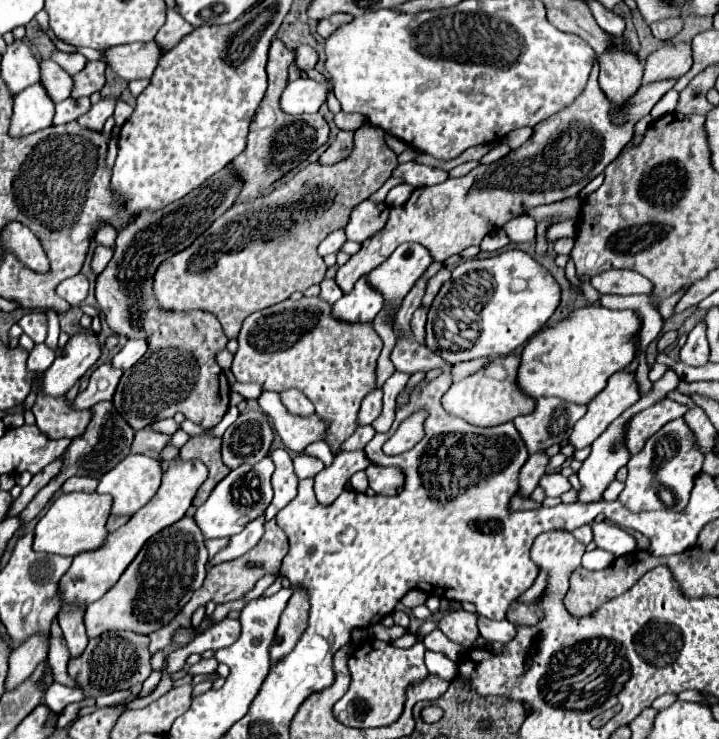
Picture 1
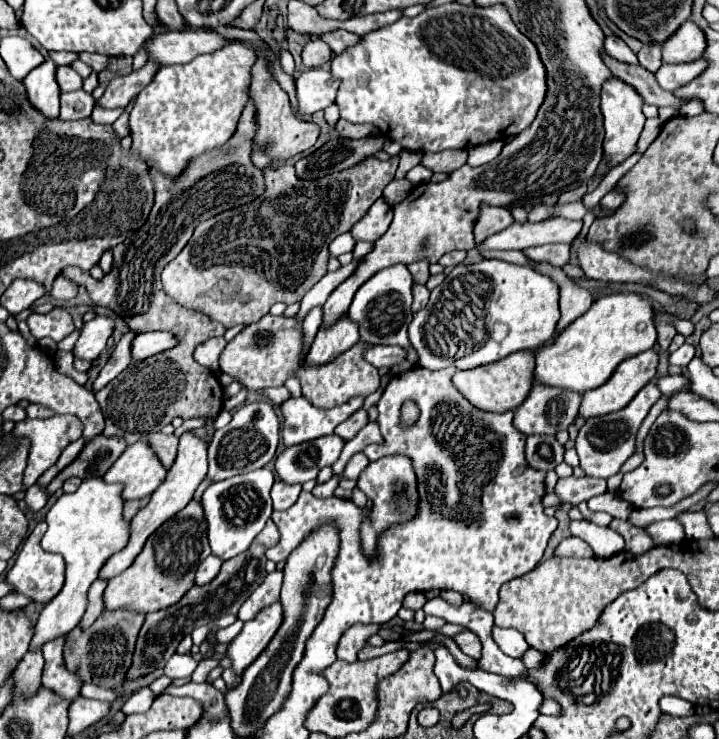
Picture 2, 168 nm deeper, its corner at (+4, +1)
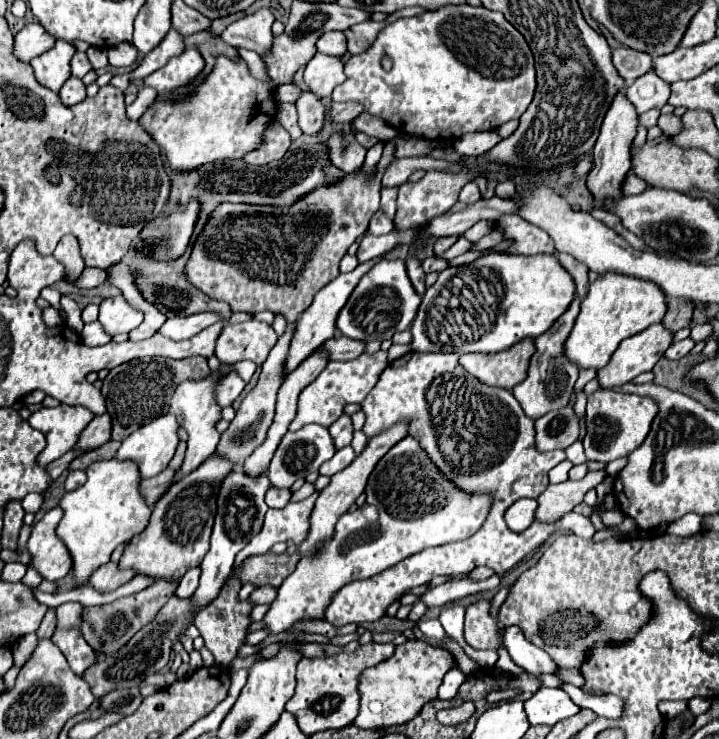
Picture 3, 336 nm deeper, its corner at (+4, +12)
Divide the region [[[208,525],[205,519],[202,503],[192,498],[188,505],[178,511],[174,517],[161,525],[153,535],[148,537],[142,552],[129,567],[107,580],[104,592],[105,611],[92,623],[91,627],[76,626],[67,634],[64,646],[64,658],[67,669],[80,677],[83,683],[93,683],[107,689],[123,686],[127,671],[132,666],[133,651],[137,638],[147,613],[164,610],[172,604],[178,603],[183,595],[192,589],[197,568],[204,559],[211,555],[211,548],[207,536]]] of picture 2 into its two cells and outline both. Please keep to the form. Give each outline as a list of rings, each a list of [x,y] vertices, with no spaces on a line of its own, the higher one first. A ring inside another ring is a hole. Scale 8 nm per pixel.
[[[192,498],[188,505],[148,537],[142,552],[129,567],[107,580],[104,592],[105,610],[127,610],[147,614],[178,603],[192,589],[197,568],[211,555],[208,525],[202,503]]]
[[[105,610],[91,627],[76,626],[67,634],[64,658],[67,669],[83,683],[93,683],[107,689],[123,686],[127,671],[132,666],[133,651],[146,614],[127,610]]]

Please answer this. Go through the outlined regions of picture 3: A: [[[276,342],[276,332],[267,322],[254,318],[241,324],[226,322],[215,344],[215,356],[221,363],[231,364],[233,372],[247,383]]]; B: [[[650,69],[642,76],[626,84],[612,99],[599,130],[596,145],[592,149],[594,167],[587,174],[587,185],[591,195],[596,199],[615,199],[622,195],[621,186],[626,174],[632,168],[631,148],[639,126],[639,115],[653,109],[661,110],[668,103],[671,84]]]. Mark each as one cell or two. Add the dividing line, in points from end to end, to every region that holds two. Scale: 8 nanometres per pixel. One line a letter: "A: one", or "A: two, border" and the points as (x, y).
A: two, border (231, 365), (235, 361), (249, 359), (256, 367)
B: two, border (623, 89), (631, 102), (638, 115)

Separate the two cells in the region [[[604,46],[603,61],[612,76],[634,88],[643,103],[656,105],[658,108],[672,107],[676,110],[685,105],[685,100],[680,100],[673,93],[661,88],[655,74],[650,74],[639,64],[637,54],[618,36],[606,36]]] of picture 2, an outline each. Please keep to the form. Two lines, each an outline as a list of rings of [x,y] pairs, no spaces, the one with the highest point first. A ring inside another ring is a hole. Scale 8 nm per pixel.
[[[609,35],[605,37],[605,53],[611,59],[617,59],[619,63],[638,65],[637,54],[633,53],[630,47],[618,38],[618,36]]]
[[[605,51],[602,55],[603,61],[612,76],[634,88],[643,103],[656,105],[658,108],[672,107],[676,110],[685,105],[685,100],[680,100],[673,93],[663,90],[658,84],[655,74],[650,74],[640,64],[619,63],[617,59],[611,59]]]

